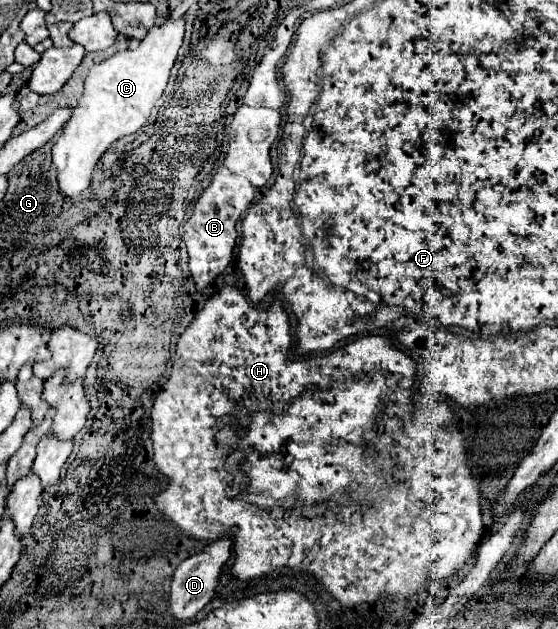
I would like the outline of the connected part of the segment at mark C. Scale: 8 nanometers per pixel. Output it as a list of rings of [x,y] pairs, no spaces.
[[[185,17],[161,19],[139,41],[137,49],[127,49],[111,55],[99,65],[93,65],[85,77],[85,89],[79,105],[53,147],[53,163],[59,171],[57,181],[65,197],[75,197],[91,183],[91,173],[103,151],[117,139],[141,129],[167,87],[169,71],[177,59],[177,51],[185,35]]]

